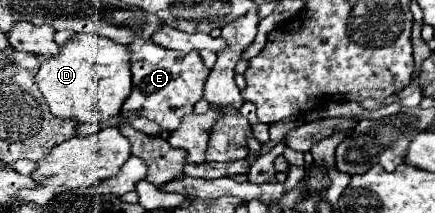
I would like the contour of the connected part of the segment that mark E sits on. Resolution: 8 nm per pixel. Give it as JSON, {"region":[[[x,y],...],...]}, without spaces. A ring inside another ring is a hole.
{"region":[[[133,41],[131,51],[131,73],[133,73],[133,91],[123,103],[123,111],[157,121],[163,129],[173,131],[181,117],[193,111],[193,105],[203,97],[203,85],[207,81],[209,69],[203,65],[199,53],[179,53],[173,49],[163,49],[153,41]]]}

